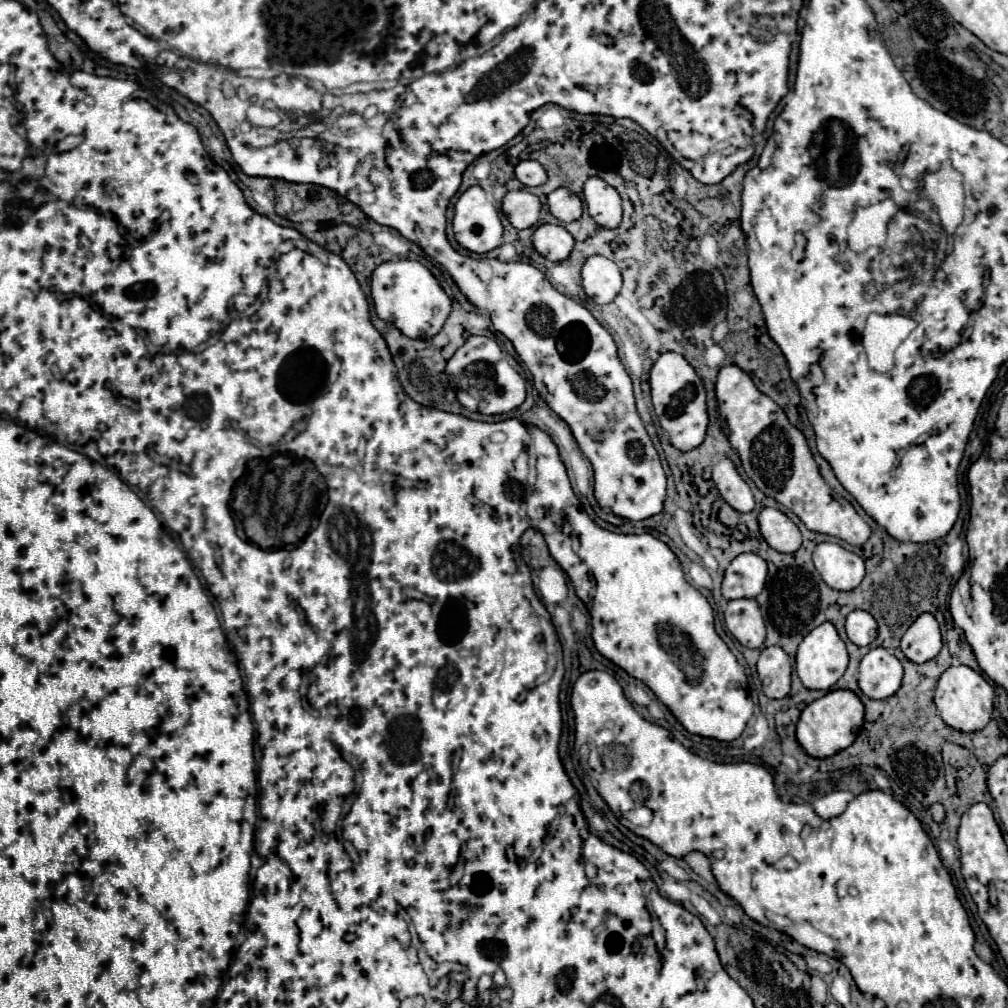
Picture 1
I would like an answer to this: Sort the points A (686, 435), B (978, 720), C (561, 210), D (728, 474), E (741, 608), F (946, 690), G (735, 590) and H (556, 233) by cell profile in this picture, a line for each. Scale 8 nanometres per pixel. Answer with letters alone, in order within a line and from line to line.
A
B F
C
D
E
G
H

